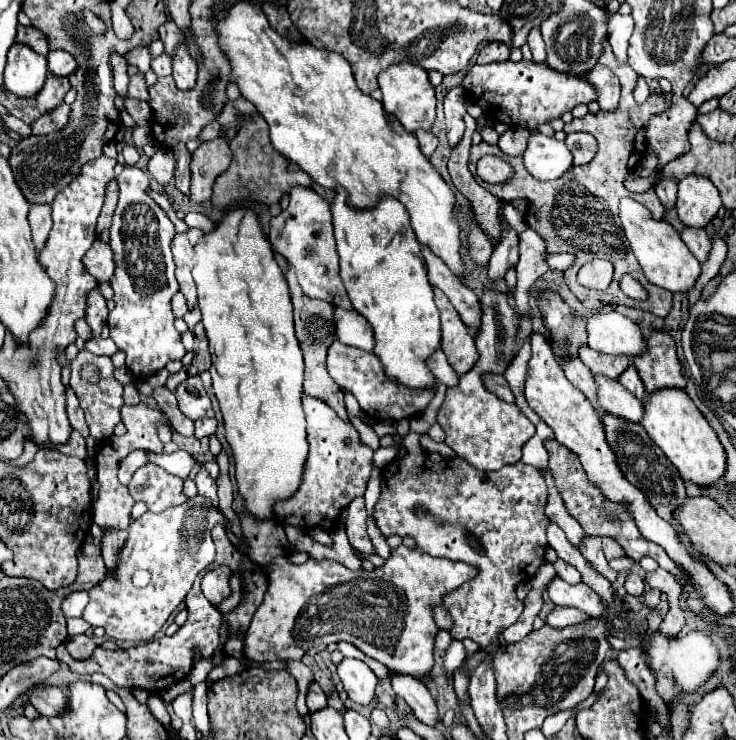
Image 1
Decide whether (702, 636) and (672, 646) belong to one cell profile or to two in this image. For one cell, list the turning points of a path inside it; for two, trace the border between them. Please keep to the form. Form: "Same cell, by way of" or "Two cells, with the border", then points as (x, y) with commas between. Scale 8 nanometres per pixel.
Same cell, by way of (687, 647)

